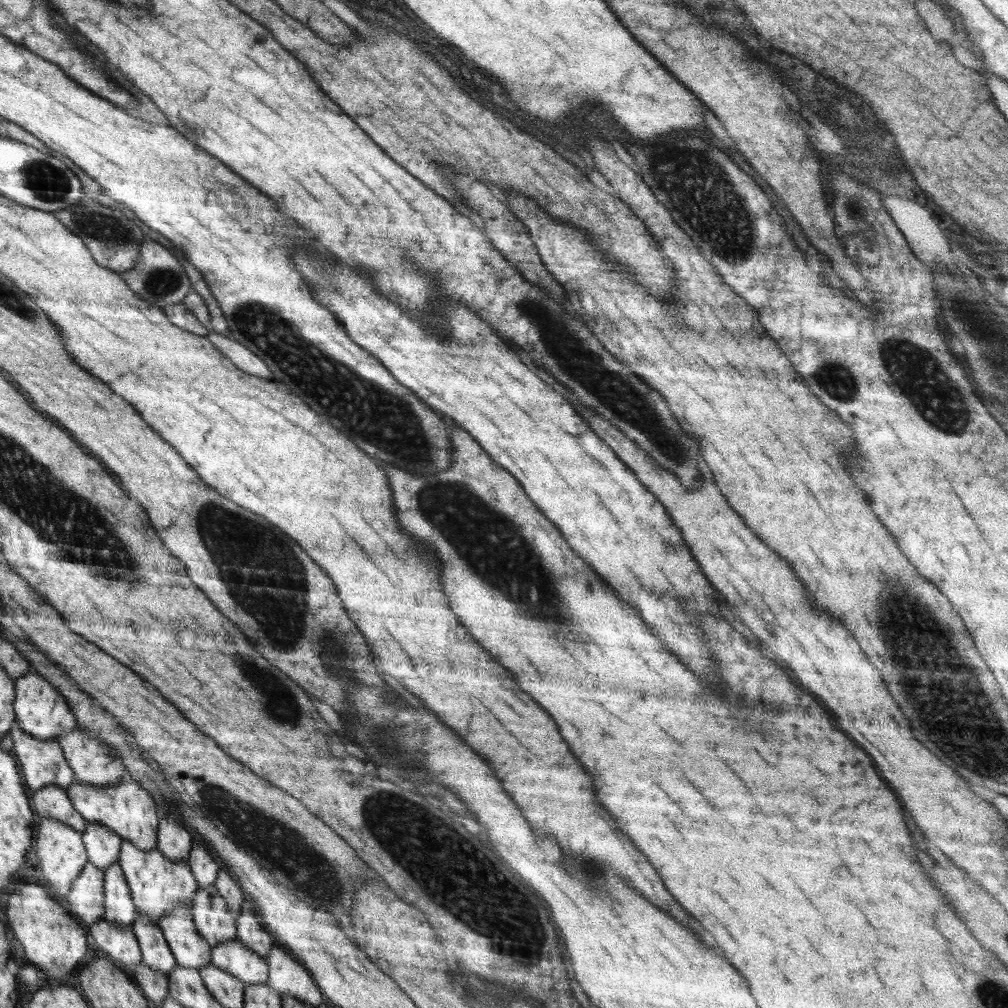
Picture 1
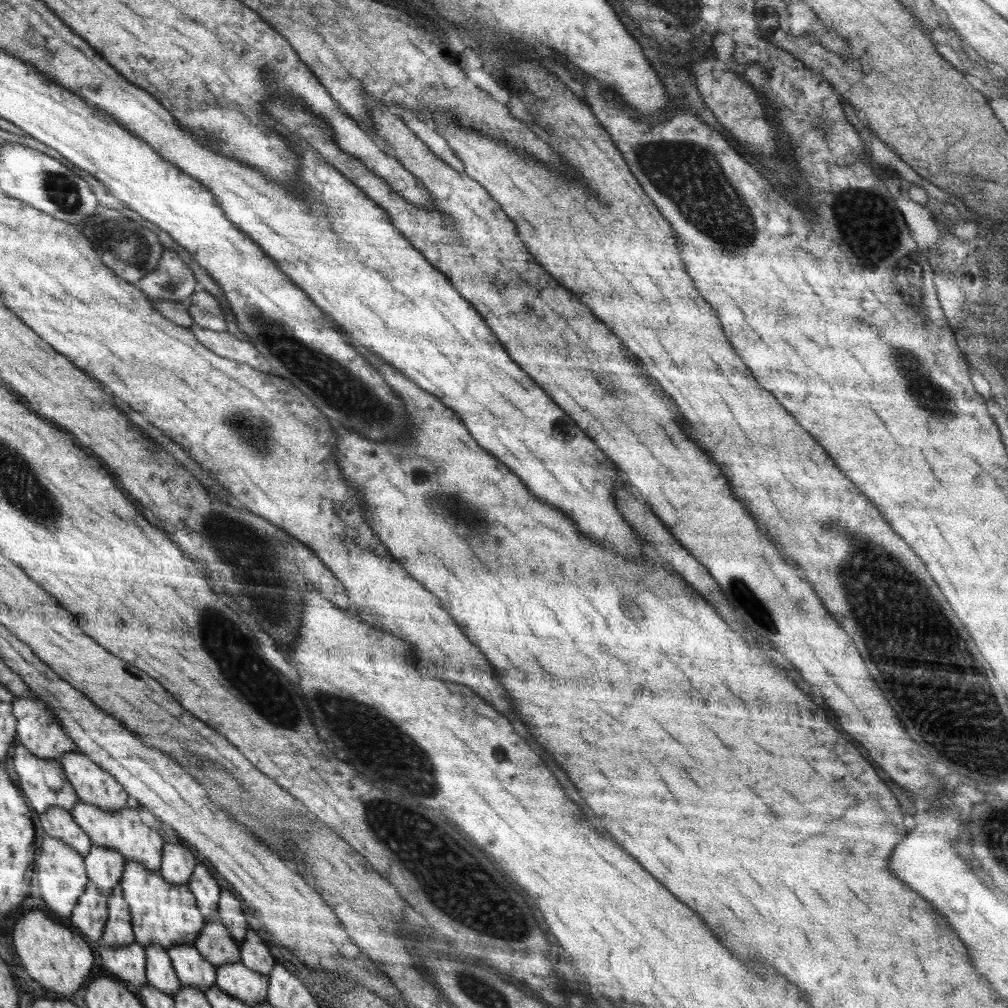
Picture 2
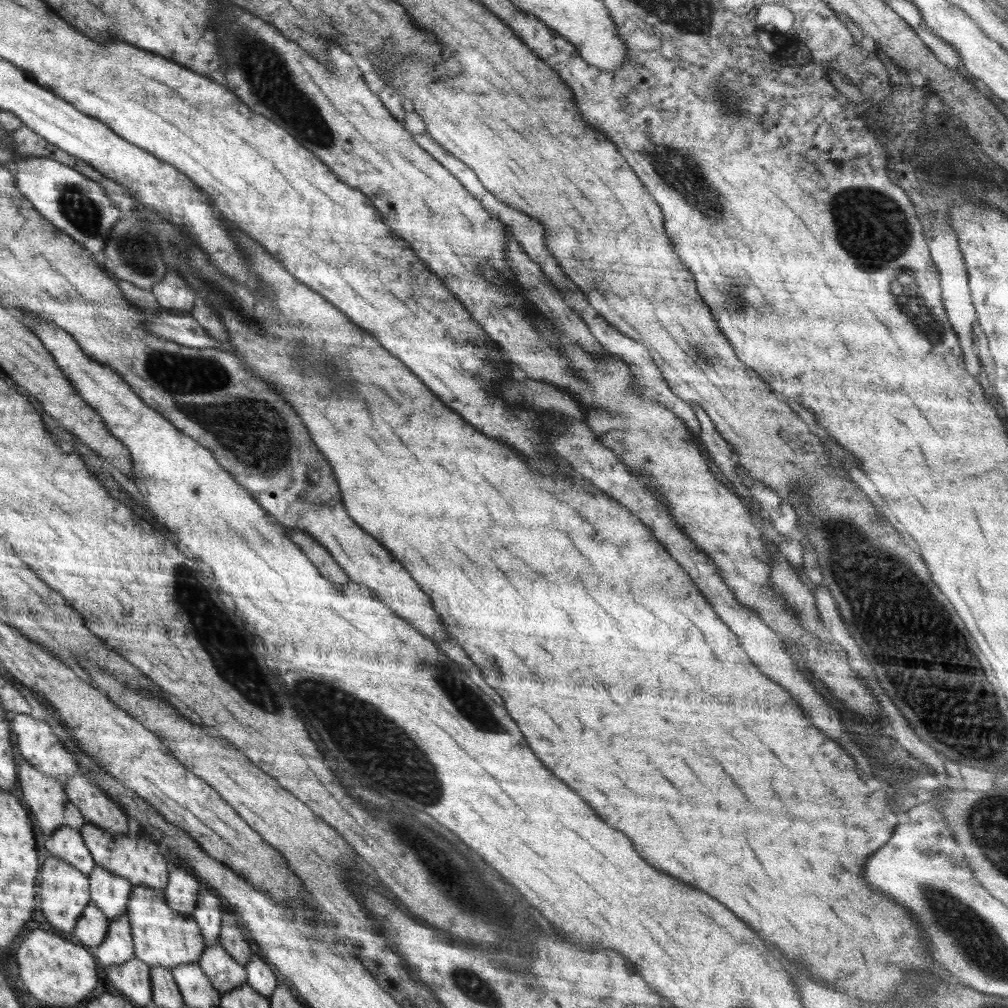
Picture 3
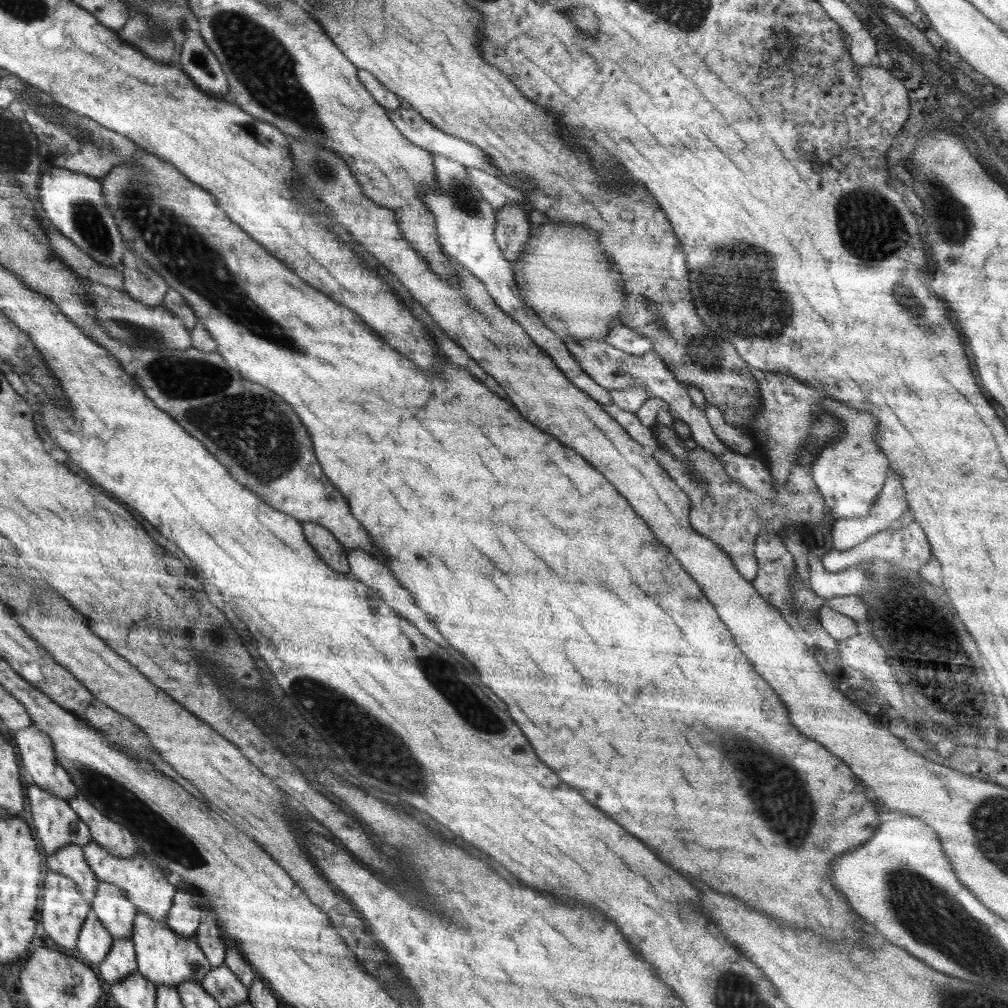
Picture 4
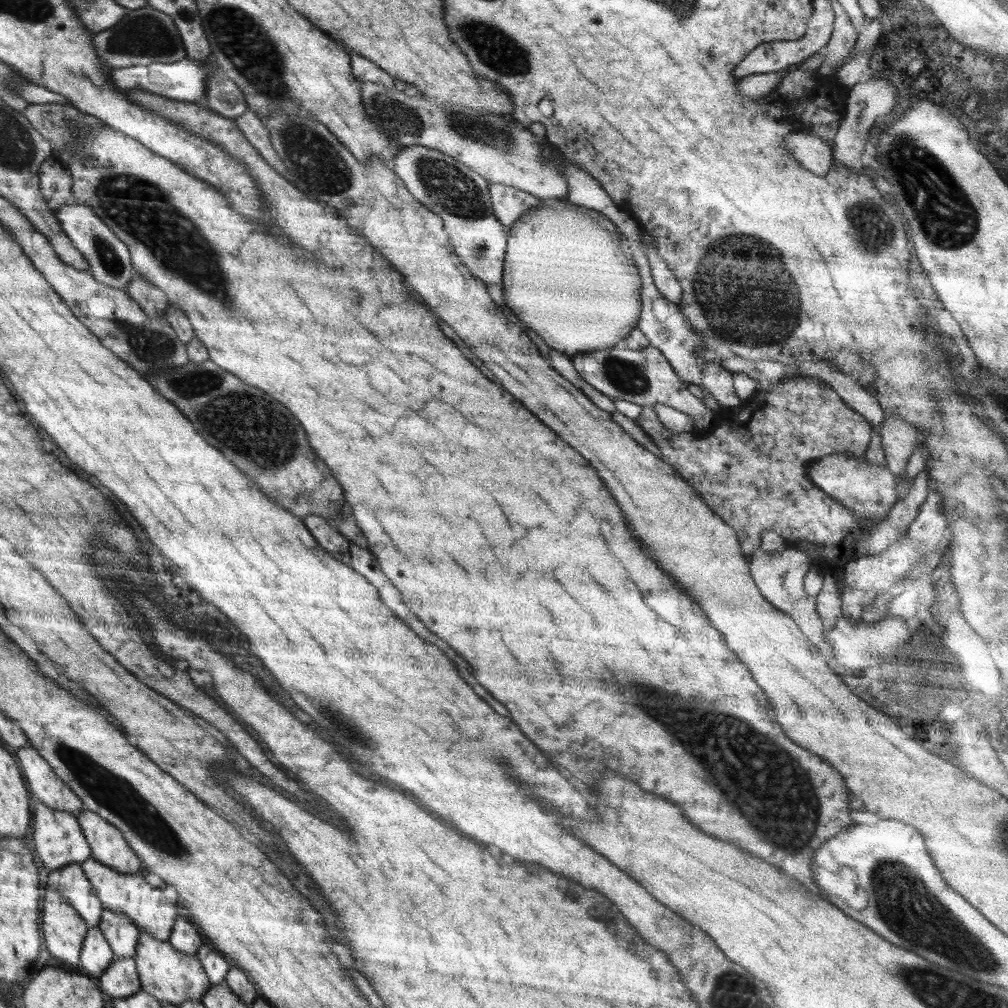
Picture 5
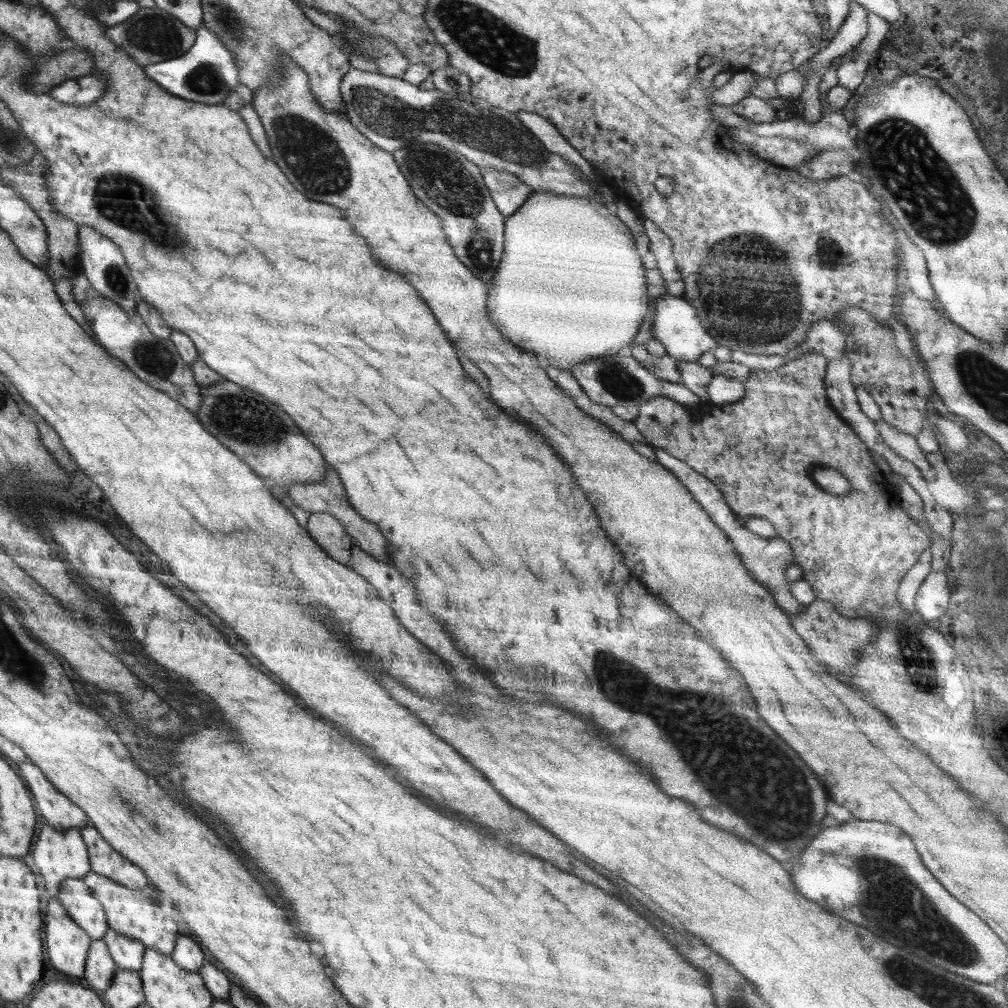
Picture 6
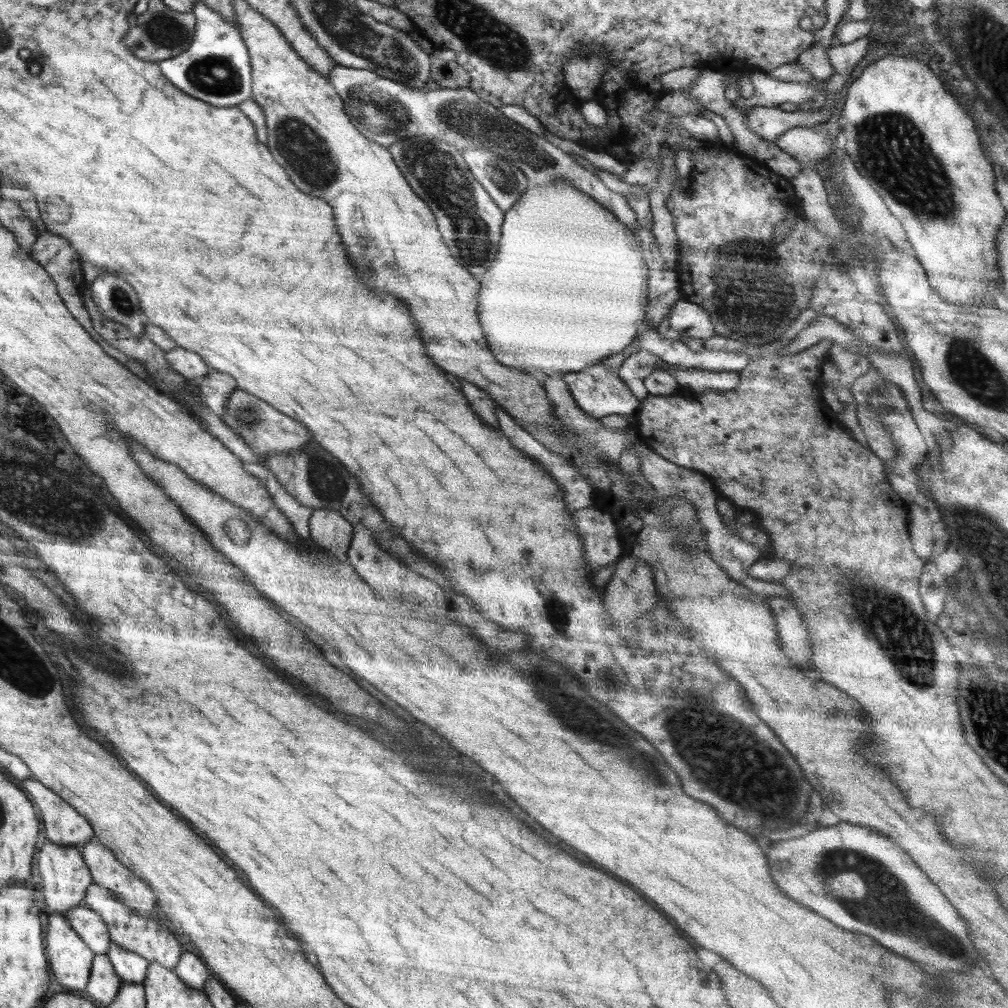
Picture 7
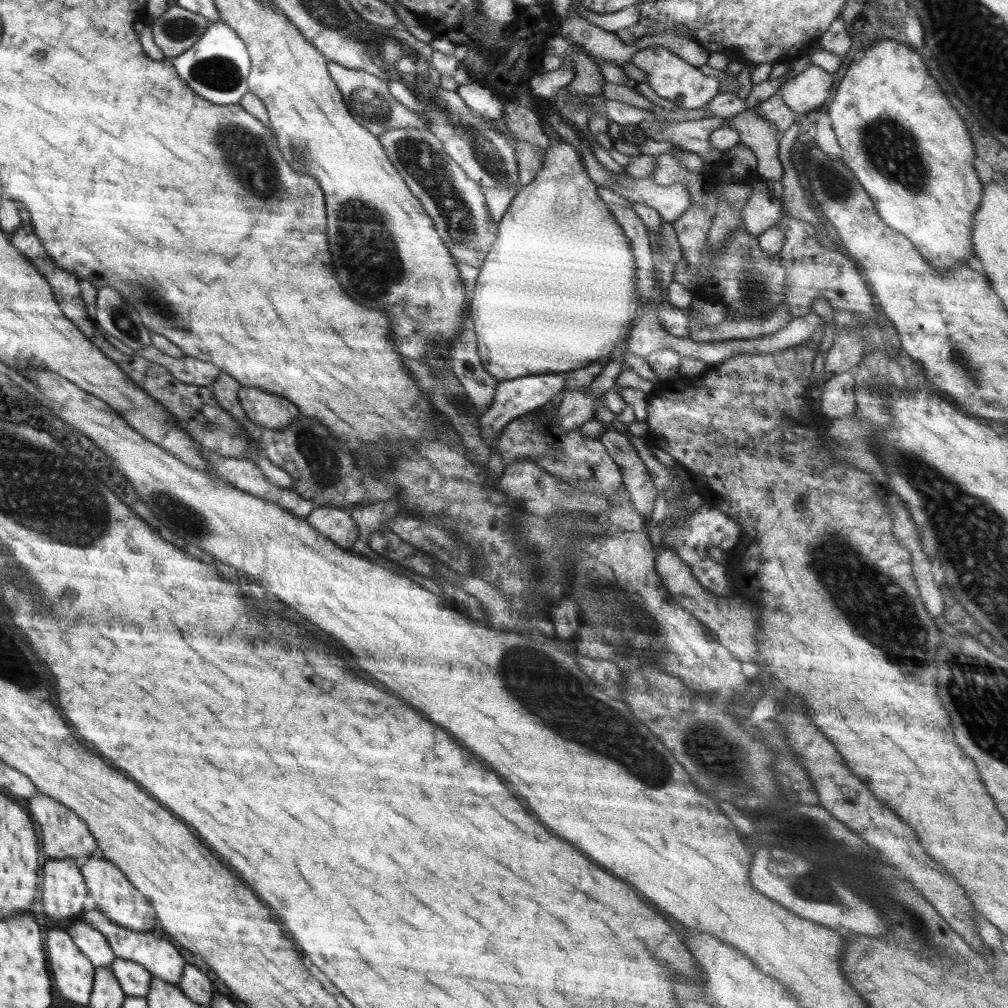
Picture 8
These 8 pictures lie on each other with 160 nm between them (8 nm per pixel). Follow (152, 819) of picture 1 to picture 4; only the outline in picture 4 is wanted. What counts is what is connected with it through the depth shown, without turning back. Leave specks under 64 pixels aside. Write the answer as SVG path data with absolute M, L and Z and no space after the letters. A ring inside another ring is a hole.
M92 840L83 846L83 853L87 865L92 869L98 882L117 886L125 892L124 894L135 905L136 910L146 913L153 920L166 921L171 908L174 906L176 888L166 882L162 868L156 870L152 868L150 858L140 853L131 856L130 859L120 858Z

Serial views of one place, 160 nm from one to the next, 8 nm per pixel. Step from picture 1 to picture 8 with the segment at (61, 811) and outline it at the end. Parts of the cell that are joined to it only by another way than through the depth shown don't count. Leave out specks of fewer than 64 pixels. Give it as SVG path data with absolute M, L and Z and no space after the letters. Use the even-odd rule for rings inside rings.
M84 919L74 921L74 924L69 926L68 932L96 968L109 967L114 962L116 956L108 939Z

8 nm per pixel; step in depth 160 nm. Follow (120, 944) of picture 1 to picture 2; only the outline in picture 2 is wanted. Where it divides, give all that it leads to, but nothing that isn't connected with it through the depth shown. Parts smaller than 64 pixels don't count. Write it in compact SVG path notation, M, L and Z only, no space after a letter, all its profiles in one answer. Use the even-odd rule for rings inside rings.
M138 943L119 947L103 946L100 951L104 966L118 979L130 984L136 992L147 982L145 949Z

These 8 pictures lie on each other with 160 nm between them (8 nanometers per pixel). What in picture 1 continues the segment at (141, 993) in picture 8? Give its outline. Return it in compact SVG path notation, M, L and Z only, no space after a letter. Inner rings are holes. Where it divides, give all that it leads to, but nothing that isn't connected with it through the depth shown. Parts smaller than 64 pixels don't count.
M87 824L82 836L88 862L95 864L102 872L118 862L122 838L116 836L116 832L102 824Z

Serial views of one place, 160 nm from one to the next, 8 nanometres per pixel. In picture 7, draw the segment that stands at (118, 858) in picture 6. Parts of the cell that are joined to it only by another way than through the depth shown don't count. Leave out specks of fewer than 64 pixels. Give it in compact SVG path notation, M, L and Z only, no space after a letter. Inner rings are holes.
M92 838L90 842L80 846L83 848L83 859L86 861L87 867L91 869L91 875L94 877L96 885L107 888L120 904L127 905L133 911L140 912L140 915L152 915L151 911L158 901L155 897L155 891L147 881L136 876L111 849L106 848L96 838Z

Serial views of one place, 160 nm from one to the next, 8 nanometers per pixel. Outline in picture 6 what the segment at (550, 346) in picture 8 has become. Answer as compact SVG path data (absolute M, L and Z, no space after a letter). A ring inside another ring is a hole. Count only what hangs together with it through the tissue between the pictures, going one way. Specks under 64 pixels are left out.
M534 191L528 197L528 200L516 212L512 213L512 216L506 217L503 255L496 274L492 277L492 281L486 284L488 285L488 299L486 299L488 318L497 326L497 329L505 336L505 339L510 344L532 353L538 358L540 363L550 363L567 370L585 360L602 355L613 355L629 347L642 321L649 314L650 300L647 295L645 268L641 256L635 248L633 234L624 222L614 215L611 208L598 200L592 200L588 197L555 195Z

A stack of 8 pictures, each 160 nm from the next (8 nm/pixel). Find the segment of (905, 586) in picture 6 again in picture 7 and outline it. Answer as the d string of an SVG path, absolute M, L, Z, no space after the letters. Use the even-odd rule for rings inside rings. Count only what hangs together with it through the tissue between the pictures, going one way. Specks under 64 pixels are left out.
M913 503L907 516L912 550L923 558L928 558L932 554L935 541L930 530L932 523L930 523L927 514L924 507Z

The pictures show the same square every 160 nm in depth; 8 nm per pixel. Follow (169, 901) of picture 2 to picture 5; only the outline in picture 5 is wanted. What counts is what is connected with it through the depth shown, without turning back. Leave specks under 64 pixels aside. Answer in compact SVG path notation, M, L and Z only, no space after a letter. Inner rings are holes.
M147 932L139 934L134 959L142 990L157 998L160 1003L164 1001L179 1006L188 1001L198 1002L211 988L212 982L196 955L188 956L177 951L168 941L158 940Z

